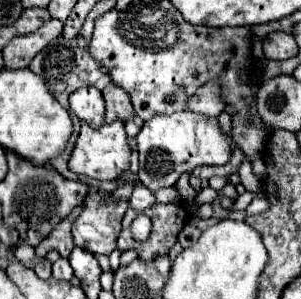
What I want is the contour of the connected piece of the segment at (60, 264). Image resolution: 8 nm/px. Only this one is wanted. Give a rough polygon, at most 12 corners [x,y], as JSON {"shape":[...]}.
{"shape":[[67,259],[53,263],[53,277],[69,281],[73,269]]}

